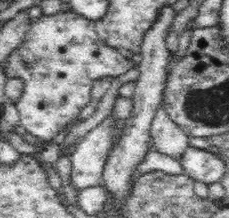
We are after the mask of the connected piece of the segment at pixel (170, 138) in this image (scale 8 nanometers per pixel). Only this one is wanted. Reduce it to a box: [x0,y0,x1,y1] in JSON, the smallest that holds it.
[149,100,190,159]

